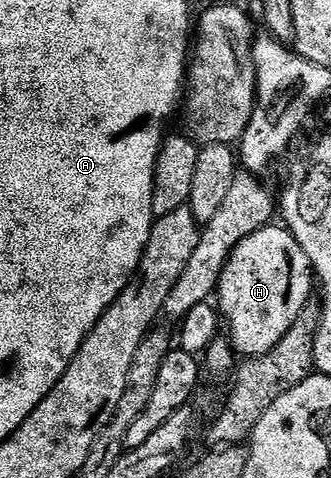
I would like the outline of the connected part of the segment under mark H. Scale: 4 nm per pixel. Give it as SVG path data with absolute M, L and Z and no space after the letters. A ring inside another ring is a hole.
M270 224L251 232L229 253L215 291L224 329L229 329L229 345L245 358L271 352L311 301L312 290L315 290L315 275L289 229Z

